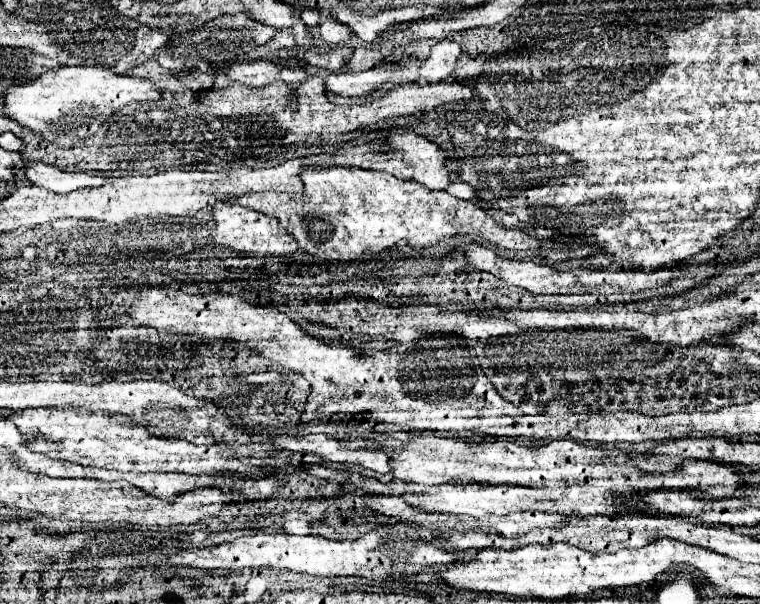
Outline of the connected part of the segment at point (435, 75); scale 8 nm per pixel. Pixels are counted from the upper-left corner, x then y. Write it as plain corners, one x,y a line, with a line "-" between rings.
441,40
433,50
431,56
419,68
421,80
425,84
439,84
453,76
455,62
461,54
461,48
455,40

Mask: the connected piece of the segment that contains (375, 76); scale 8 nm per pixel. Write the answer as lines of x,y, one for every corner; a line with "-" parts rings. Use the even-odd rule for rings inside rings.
379,64
365,72
355,74
331,74
325,80
325,88
339,96
367,96
379,90
393,78
397,64

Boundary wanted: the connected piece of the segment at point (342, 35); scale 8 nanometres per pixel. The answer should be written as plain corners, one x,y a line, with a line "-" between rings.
327,18
323,24
319,24
319,36
327,44
347,44
353,38
351,30
333,18

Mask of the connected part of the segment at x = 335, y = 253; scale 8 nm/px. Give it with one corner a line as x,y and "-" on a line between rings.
309,168
303,174
303,182
305,194
301,198
293,198
292,193
259,192
230,197
224,202
277,218
299,242
301,250
341,262
365,252
381,252
401,242
413,248
427,248
457,234
469,234
487,246
533,250
533,238
523,230
503,228
479,204
459,200
449,192
423,188
415,180
399,180
387,172
359,168

